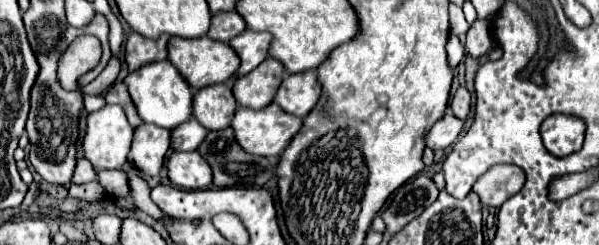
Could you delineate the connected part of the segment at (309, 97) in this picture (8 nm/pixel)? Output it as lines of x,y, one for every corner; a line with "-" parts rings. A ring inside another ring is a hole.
305,70
299,74
285,76
273,102
279,104
287,114
305,118
309,110
317,104
321,96
321,86
317,82
315,70

